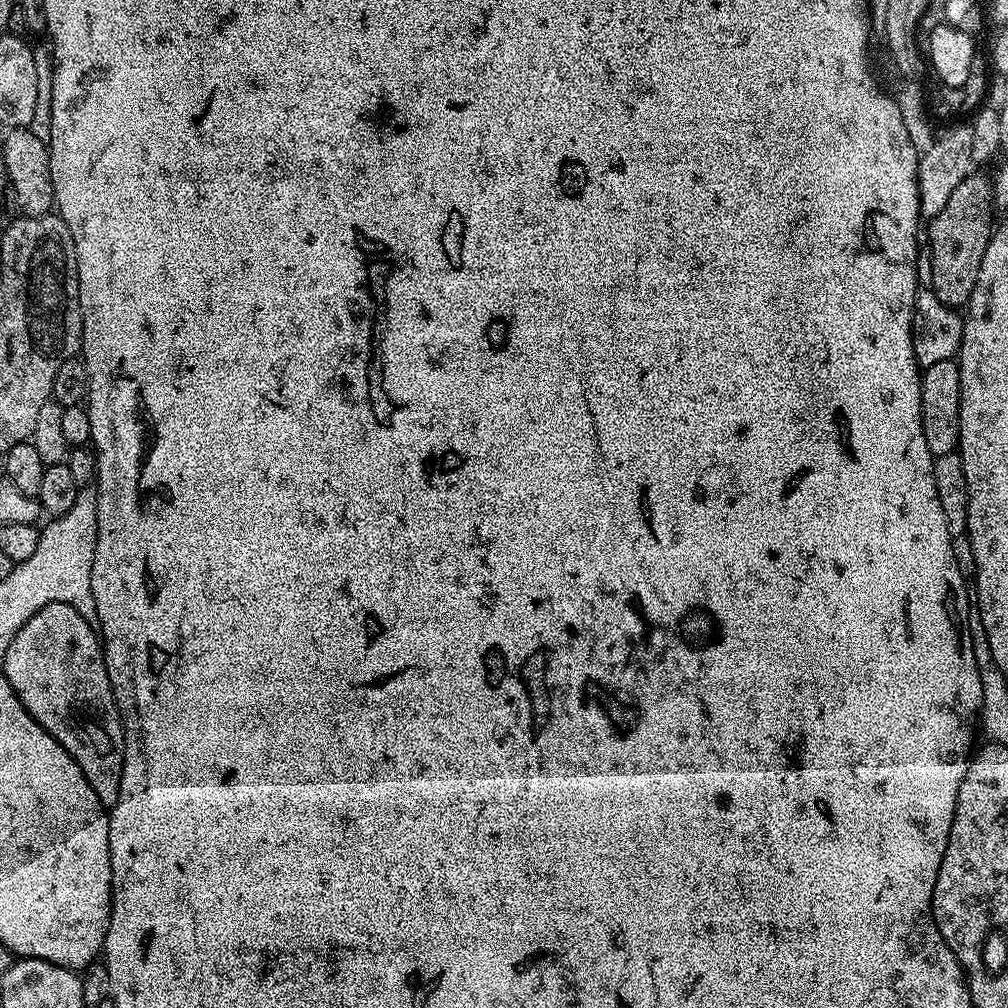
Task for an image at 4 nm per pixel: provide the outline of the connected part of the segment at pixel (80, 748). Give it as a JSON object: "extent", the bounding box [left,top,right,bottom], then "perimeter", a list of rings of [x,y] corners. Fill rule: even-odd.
{"extent":[2,604,124,810],"perimeter":[[[69,604],[42,606],[14,634],[2,661],[2,674],[28,713],[78,762],[86,782],[98,794],[98,802],[111,810],[118,802],[124,765],[124,723],[116,709],[102,640],[93,621],[82,618]]]}

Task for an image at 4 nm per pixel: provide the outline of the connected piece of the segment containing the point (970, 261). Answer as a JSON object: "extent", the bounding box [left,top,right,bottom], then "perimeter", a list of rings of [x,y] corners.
{"extent":[926,170,994,310],"perimeter":[[[976,170],[958,183],[946,206],[943,206],[927,225],[926,251],[932,258],[930,287],[934,290],[938,302],[957,310],[967,305],[970,294],[978,282],[982,254],[986,254],[988,239],[992,237],[994,231],[992,210],[994,211],[993,181]]]}

